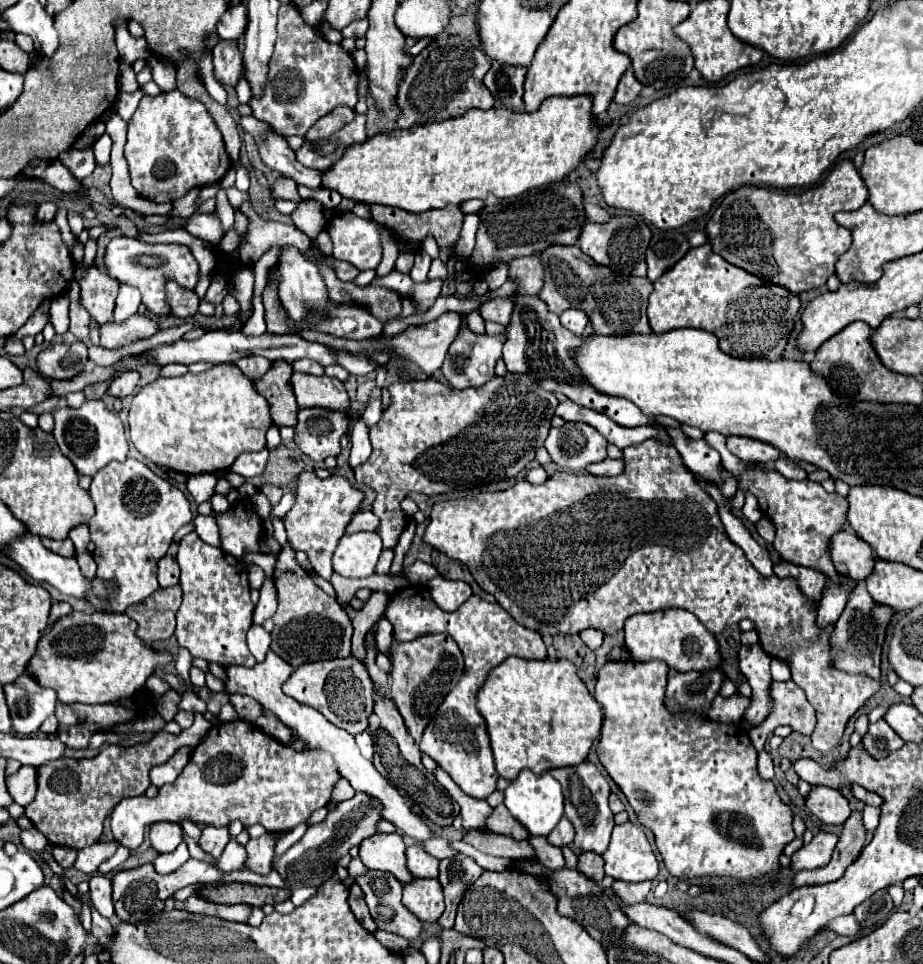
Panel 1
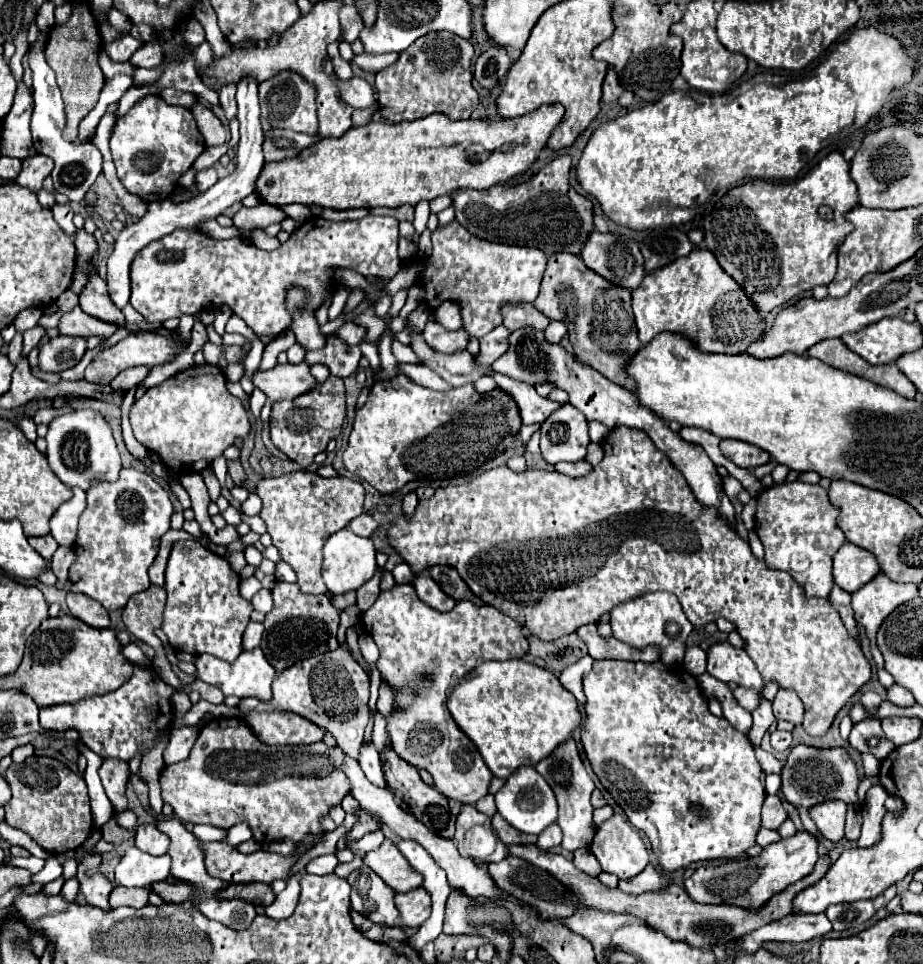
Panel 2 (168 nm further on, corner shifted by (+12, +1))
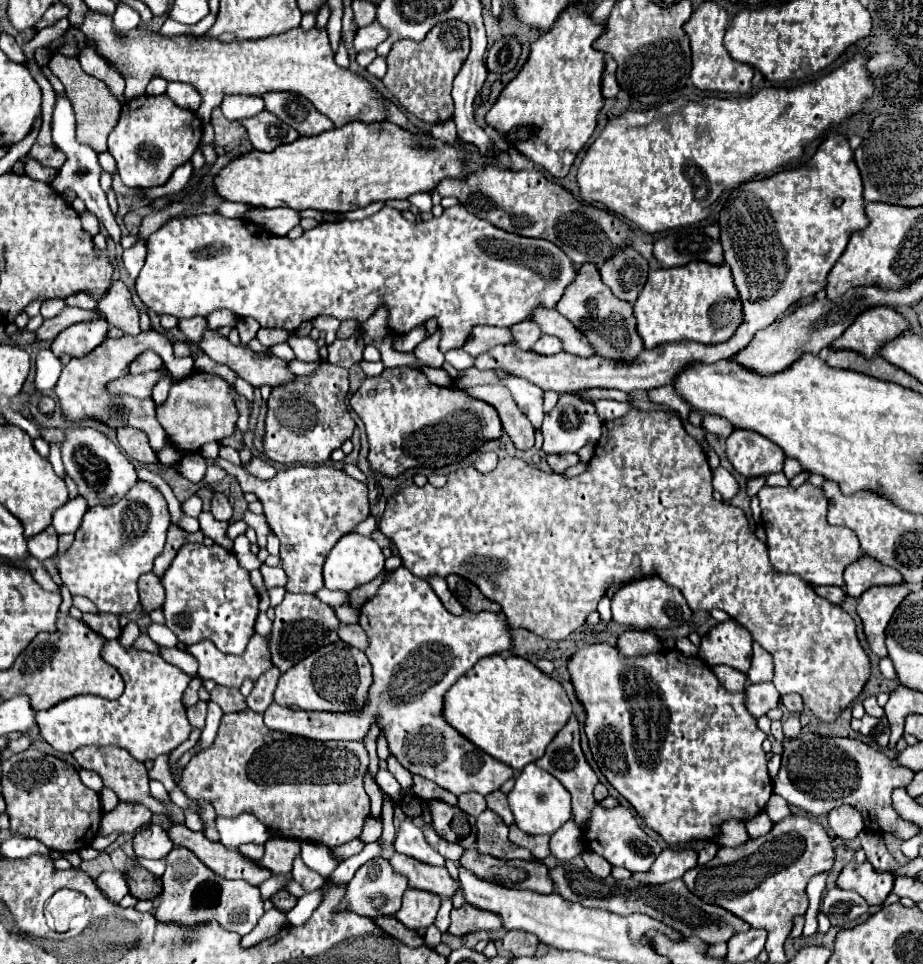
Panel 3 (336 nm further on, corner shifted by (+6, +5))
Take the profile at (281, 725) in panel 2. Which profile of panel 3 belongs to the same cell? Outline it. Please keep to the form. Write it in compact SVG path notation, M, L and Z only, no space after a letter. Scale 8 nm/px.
M400 566L392 570L386 582L378 588L374 598L370 598L360 608L360 626L368 634L370 646L366 648L366 656L372 664L374 682L368 692L368 708L364 712L352 714L326 714L326 712L306 712L284 708L278 704L270 704L264 712L264 724L270 730L288 732L294 736L326 742L326 740L362 740L372 720L378 716L378 724L382 726L390 752L408 768L412 774L420 774L436 782L438 786L450 790L452 794L478 792L482 796L498 790L508 778L514 776L512 768L494 760L480 748L476 748L468 738L464 738L456 728L452 728L444 718L444 696L448 688L464 676L480 658L500 654L512 648L512 636L506 624L504 612L464 612L462 616L450 614L440 598L432 592L430 584L424 578L414 576L410 570Z

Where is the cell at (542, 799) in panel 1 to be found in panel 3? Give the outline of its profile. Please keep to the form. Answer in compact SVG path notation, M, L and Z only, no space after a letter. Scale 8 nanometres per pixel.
M528 764L516 776L516 784L508 794L508 804L516 818L516 826L526 834L552 834L572 816L568 790L552 774L540 770L536 764Z

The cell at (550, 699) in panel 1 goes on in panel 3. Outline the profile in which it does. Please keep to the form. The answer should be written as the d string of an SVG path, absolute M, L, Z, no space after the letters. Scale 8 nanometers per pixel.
M494 654L476 662L446 694L446 720L470 742L514 772L544 756L546 746L572 716L572 702L558 680L516 654Z

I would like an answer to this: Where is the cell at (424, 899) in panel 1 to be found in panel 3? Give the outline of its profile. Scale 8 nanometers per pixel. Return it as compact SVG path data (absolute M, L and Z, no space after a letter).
M408 888L404 892L402 908L396 912L396 918L412 930L428 928L438 914L440 908L440 896L424 890L412 890Z

